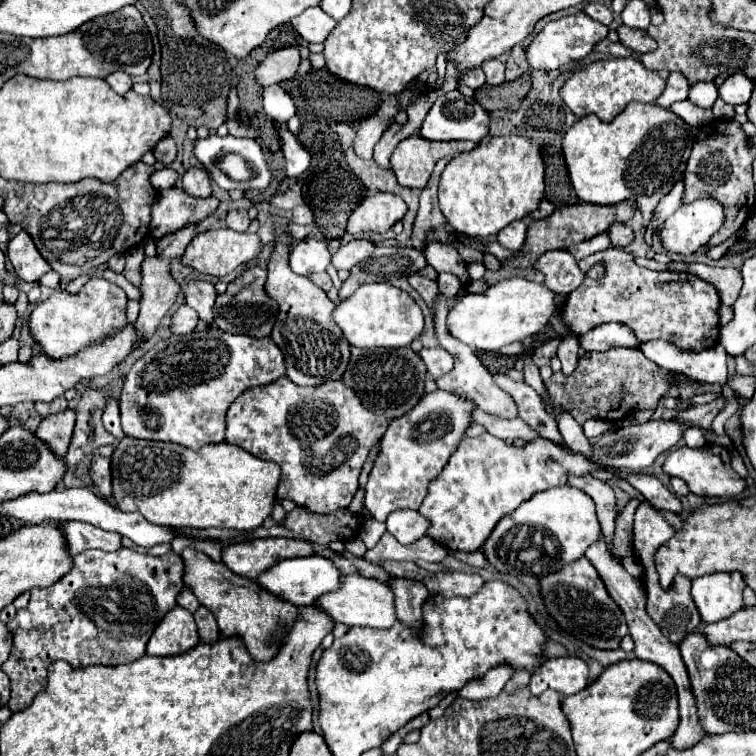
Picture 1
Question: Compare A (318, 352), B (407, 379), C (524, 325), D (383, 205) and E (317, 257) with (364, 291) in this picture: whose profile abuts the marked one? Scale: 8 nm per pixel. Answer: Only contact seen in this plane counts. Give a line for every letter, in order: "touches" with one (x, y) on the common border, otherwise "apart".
A: touches (339, 327)
B: touches (379, 347)
C: apart
D: apart
E: apart

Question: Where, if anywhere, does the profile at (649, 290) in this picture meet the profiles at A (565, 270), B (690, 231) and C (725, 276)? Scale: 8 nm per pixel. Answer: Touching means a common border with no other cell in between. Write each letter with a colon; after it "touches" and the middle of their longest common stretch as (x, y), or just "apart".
A: touches (582, 278)
B: apart
C: touches (708, 283)

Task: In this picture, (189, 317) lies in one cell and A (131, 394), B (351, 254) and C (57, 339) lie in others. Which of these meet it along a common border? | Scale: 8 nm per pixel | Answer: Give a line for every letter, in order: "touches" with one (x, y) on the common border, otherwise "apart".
A: touches (184, 334)
B: apart
C: apart

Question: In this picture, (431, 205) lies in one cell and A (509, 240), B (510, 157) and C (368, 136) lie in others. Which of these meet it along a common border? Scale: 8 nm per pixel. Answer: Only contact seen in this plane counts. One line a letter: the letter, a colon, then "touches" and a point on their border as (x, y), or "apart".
A: apart
B: touches (437, 193)
C: apart

